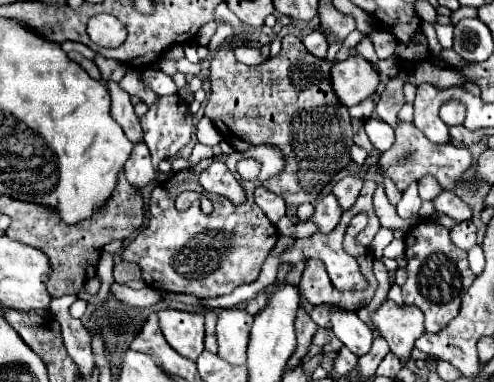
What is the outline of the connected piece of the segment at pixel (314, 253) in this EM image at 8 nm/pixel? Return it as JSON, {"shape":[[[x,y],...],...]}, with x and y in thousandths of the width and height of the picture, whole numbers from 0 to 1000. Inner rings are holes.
{"shape":[[[739,474],[739,484],[735,484],[735,495],[731,495],[731,510],[727,510],[723,531],[719,531],[706,552],[698,552],[698,558],[694,558],[690,579],[686,579],[686,589],[678,594],[678,605],[674,605],[674,610],[666,610],[666,615],[638,610],[638,615],[630,615],[630,620],[601,626],[601,631],[597,631],[597,641],[593,641],[593,652],[569,668],[569,688],[599,691],[609,683],[613,673],[617,673],[617,678],[630,678],[630,673],[634,673],[634,678],[646,678],[646,683],[654,683],[654,688],[658,688],[662,715],[666,715],[666,725],[670,725],[674,746],[678,746],[686,762],[735,762],[735,757],[739,757],[739,746],[743,746],[743,736],[739,736],[739,725],[731,720],[731,709],[727,709],[727,694],[723,694],[719,673],[711,673],[711,668],[694,652],[694,615],[698,615],[698,599],[702,599],[706,579],[711,579],[719,563],[727,563],[727,558],[739,558],[739,563],[747,568],[747,589],[763,594],[767,573],[763,573],[763,563],[759,563],[755,526],[751,526],[751,521],[755,521],[755,500],[759,500],[759,479],[755,479],[755,474]]]}

